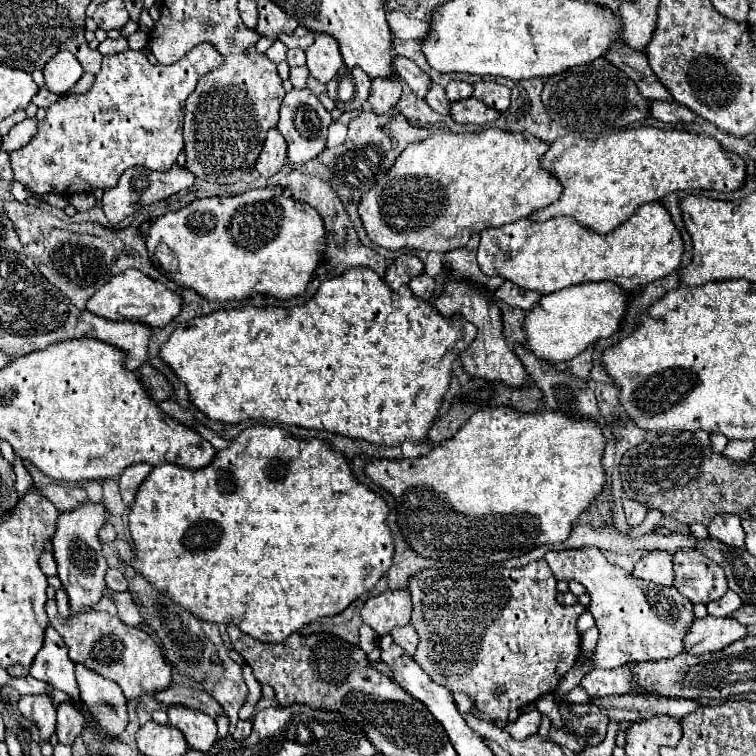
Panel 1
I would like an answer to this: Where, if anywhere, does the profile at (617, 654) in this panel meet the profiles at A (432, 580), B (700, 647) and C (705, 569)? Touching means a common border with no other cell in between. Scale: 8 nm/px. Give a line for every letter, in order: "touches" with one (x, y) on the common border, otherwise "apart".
A: touches (549, 569)
B: touches (684, 634)
C: touches (682, 594)

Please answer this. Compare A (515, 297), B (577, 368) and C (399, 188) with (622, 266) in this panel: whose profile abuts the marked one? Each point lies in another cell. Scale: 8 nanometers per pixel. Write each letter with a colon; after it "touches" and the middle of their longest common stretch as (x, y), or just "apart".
A: touches (523, 288)
B: apart
C: touches (504, 224)

